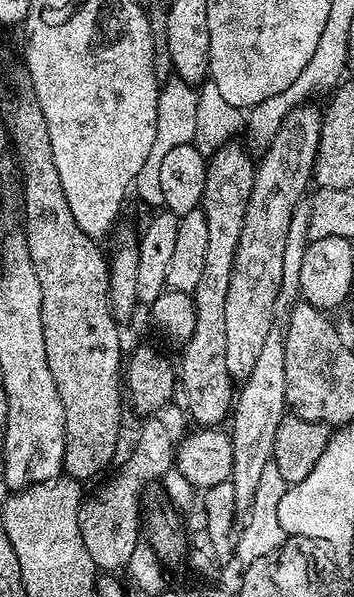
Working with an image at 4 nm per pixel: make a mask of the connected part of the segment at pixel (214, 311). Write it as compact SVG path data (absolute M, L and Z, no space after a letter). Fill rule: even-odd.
M230 143L208 158L205 166L207 179L203 187L199 208L207 219L207 256L199 287L192 291L195 311L195 329L180 350L179 389L185 392L185 405L201 427L217 427L230 416L235 400L235 382L227 371L227 331L223 324L227 307L227 287L231 287L231 271L247 203L251 199L255 161L248 148L241 143ZM238 144L238 145L237 145Z

